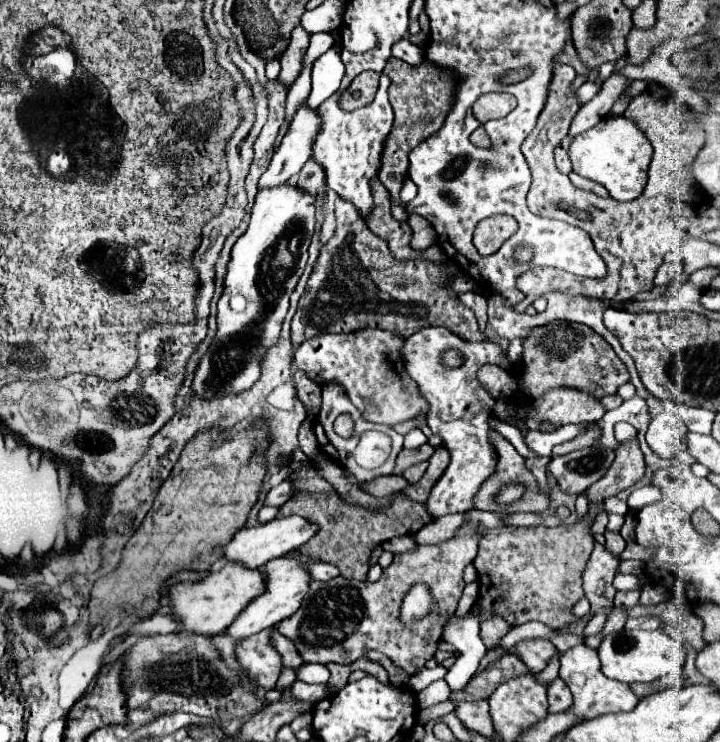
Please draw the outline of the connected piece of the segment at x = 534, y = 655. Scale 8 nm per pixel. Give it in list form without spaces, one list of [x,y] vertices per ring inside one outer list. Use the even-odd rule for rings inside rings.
[[[523,640],[517,644],[517,656],[533,670],[533,672],[543,672],[547,662],[557,656],[559,650],[547,642],[547,640]]]

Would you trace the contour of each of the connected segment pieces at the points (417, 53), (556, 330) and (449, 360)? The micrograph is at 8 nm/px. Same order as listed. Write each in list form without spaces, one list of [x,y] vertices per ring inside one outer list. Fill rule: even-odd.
[[[407,38],[399,40],[399,42],[393,46],[393,56],[405,60],[405,62],[411,64],[411,66],[421,66],[421,64],[425,62],[425,52],[423,52],[423,48],[411,44]]]
[[[553,322],[531,330],[523,344],[523,364],[525,376],[521,378],[521,390],[531,398],[557,386],[571,386],[589,390],[597,400],[601,400],[607,394],[615,394],[621,384],[629,382],[629,372],[611,346],[583,324],[565,324],[563,330],[563,322]]]
[[[447,350],[445,354],[443,354],[443,364],[447,366],[447,368],[457,368],[457,366],[461,366],[463,364],[463,354],[459,352],[459,350]]]

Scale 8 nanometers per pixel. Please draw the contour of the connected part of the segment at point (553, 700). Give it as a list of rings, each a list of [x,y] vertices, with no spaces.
[[[557,678],[557,680],[547,688],[547,702],[549,702],[549,714],[561,712],[561,710],[569,710],[569,706],[573,704],[571,690],[567,688],[567,684],[565,684],[561,678]]]

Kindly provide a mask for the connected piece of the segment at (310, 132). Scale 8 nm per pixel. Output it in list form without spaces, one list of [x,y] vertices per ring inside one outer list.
[[[307,100],[297,108],[289,130],[285,132],[277,152],[271,158],[269,168],[259,180],[259,188],[279,186],[287,182],[291,176],[299,174],[303,164],[311,158],[315,136],[321,128],[321,116],[317,108],[309,108]]]

